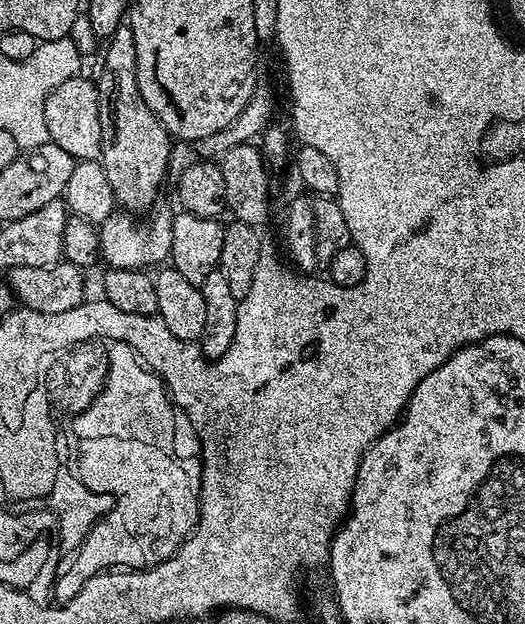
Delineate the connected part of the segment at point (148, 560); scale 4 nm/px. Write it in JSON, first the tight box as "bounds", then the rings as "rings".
{"bounds":[55,342,201,604],"rings":[[[125,342],[108,346],[108,375],[101,392],[88,409],[72,416],[73,435],[77,443],[76,474],[81,483],[95,493],[107,493],[114,498],[113,508],[89,531],[77,549],[73,563],[55,583],[56,604],[74,600],[91,577],[112,569],[149,570],[157,567],[186,544],[200,519],[201,464],[193,456],[182,458],[175,449],[175,404],[169,398],[169,388],[152,370],[141,363]]]}

